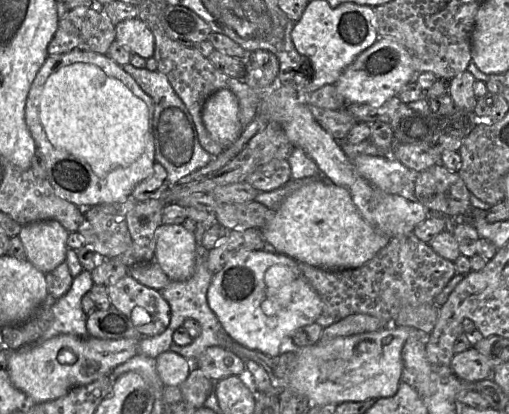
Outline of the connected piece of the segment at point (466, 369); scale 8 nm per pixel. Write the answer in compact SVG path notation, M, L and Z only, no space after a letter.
M474 348L454 354L450 369L458 379L469 384L491 378L493 370Z

